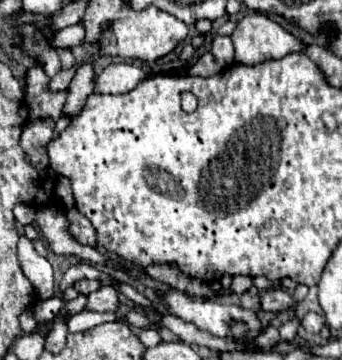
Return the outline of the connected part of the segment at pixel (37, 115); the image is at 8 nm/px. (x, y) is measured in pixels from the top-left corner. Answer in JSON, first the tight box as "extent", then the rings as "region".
{"extent":[24,67,66,119],"region":[[[30,67],[26,73],[24,103],[30,119],[58,119],[66,101],[66,91],[50,91],[50,77],[40,67]]]}

